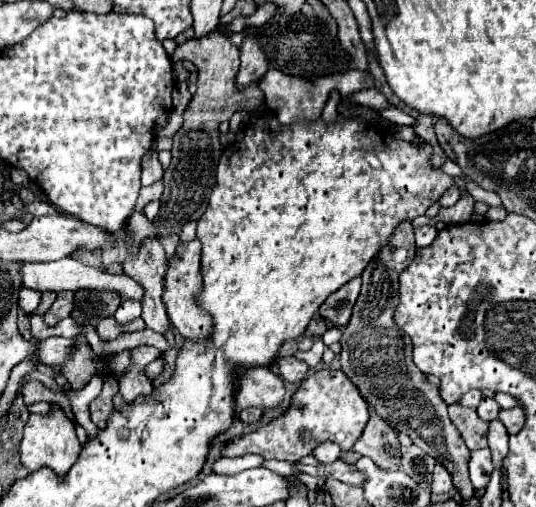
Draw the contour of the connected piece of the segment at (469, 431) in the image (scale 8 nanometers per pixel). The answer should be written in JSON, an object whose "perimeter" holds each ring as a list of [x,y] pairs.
{"perimeter":[[[452,404],[452,406],[448,406],[448,412],[450,412],[452,422],[460,430],[460,434],[466,440],[466,446],[470,450],[478,450],[478,448],[486,448],[488,446],[488,442],[486,442],[488,422],[480,420],[476,410]]]}

